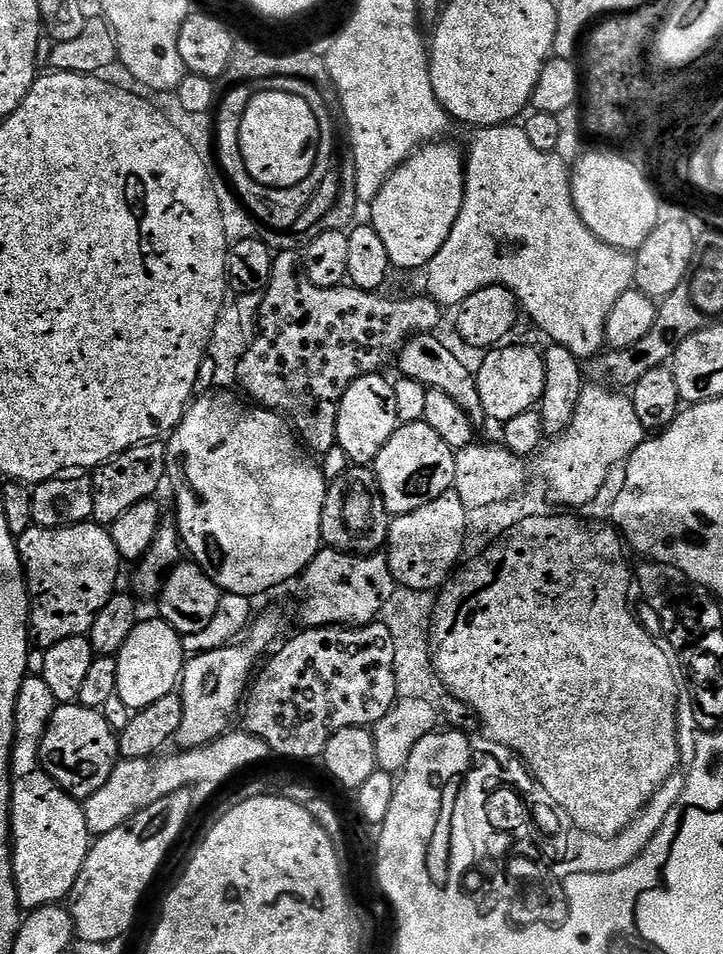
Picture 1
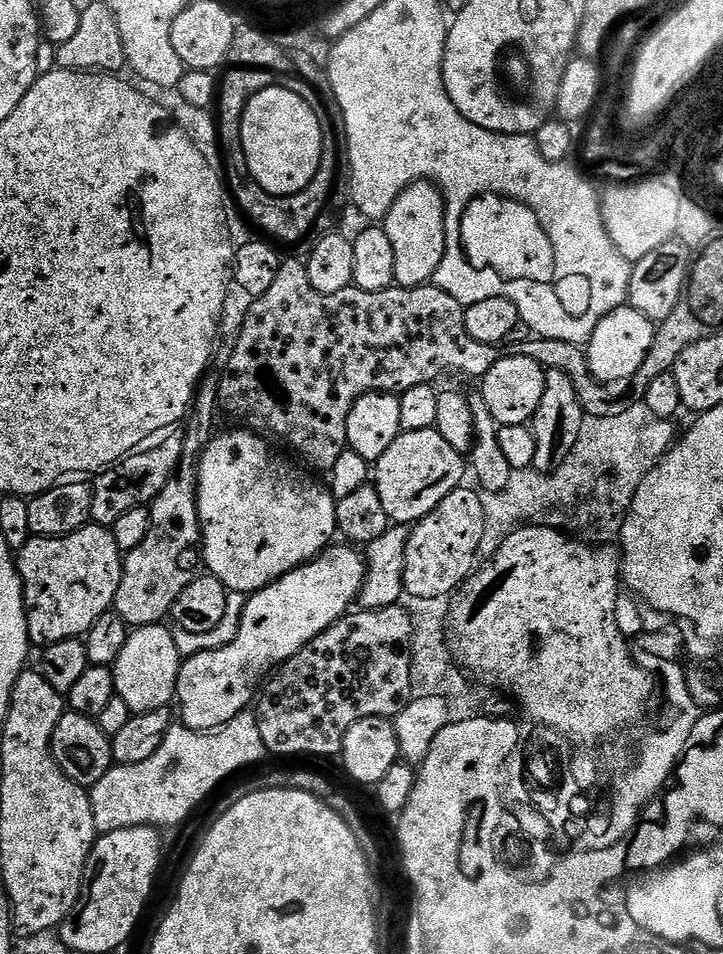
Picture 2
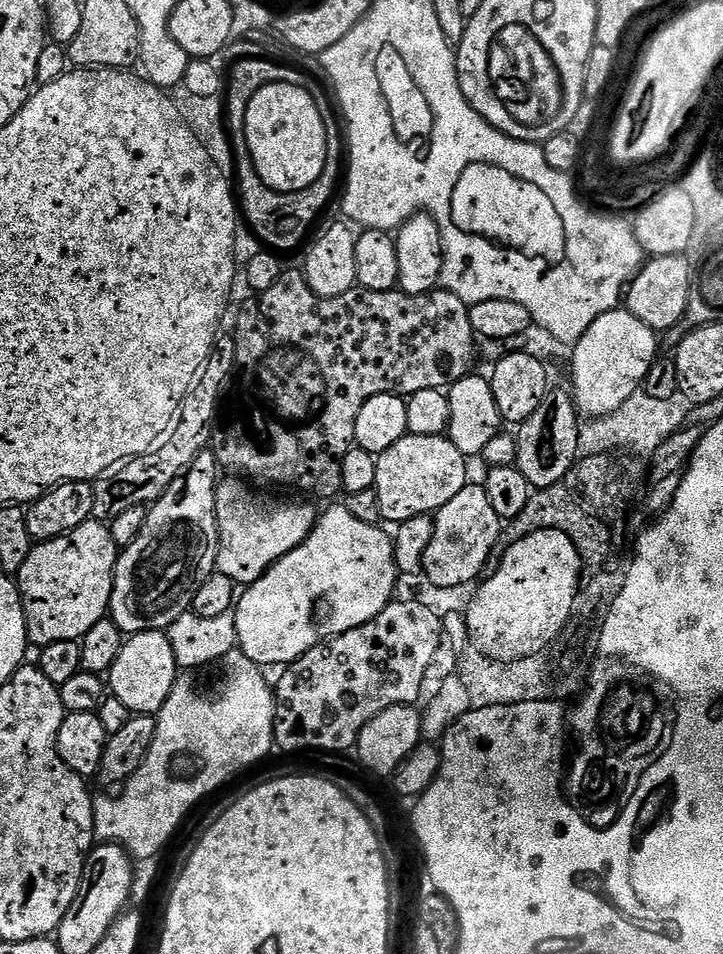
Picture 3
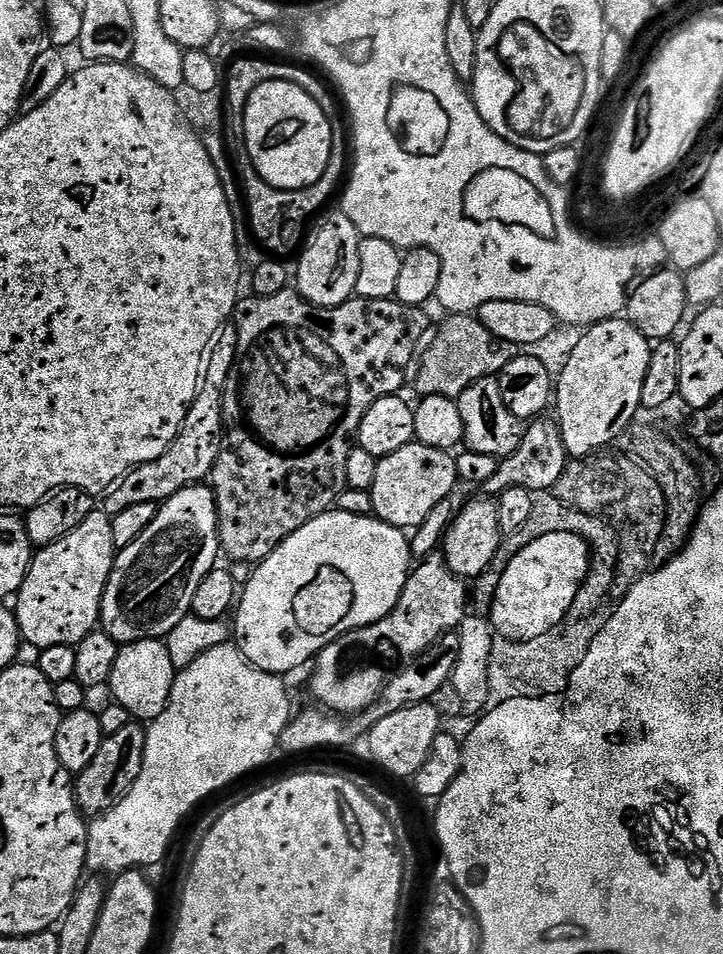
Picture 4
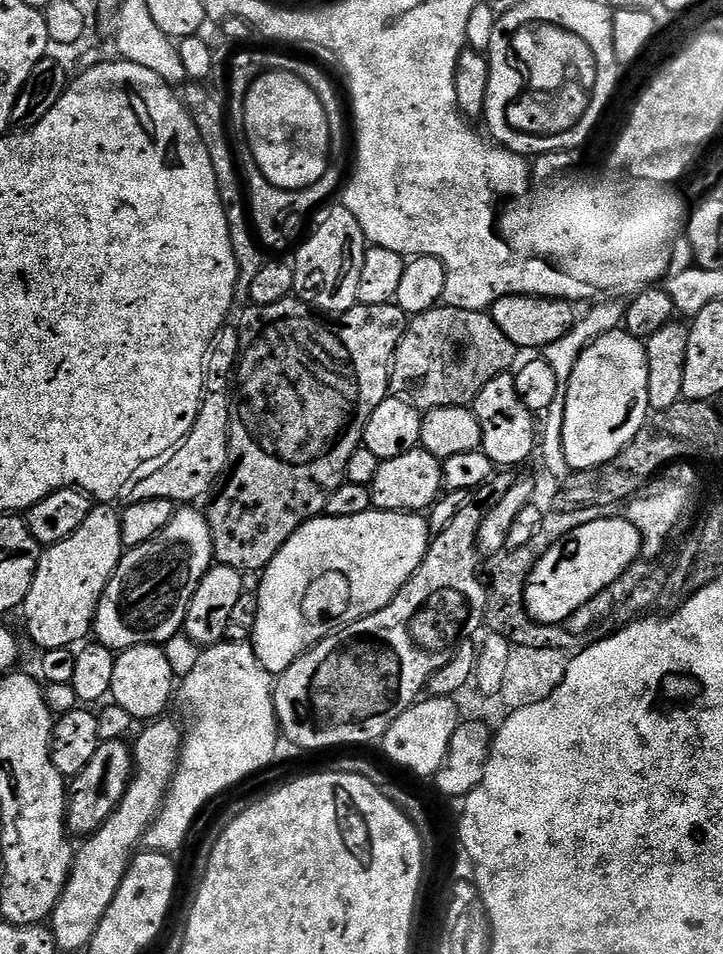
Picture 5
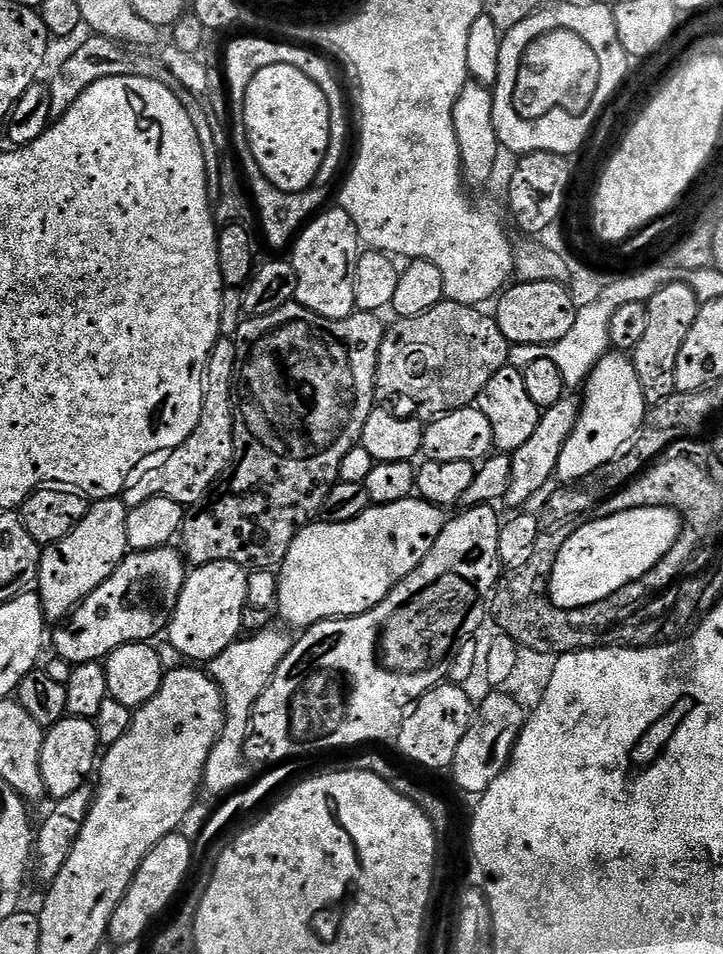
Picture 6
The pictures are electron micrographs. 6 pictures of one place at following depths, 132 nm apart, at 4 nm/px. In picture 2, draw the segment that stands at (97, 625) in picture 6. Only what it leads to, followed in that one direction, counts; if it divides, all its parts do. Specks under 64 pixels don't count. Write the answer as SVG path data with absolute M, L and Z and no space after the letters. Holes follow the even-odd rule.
M205 379L199 385L187 417L188 429L182 432L184 453L176 473L162 486L150 505L150 530L132 552L123 557L124 573L118 586L114 610L132 628L159 624L178 602L182 590L195 580L202 564L200 515L196 505L196 468L200 455L212 441L212 407L220 400L220 385L215 379Z

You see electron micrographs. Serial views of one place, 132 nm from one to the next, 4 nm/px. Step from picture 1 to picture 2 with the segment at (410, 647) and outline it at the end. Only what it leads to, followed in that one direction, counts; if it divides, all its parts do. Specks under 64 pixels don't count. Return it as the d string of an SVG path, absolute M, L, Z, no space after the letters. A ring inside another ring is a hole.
M405 593L404 596L401 597L401 607L408 610L408 612L411 615L411 622L413 625L413 639L412 639L412 650L411 650L411 670L410 670L410 688L411 688L411 694L413 699L418 698L436 698L436 697L442 697L449 701L449 717L451 719L454 719L455 721L464 721L464 720L472 720L474 717L481 715L485 709L484 704L486 702L486 692L485 690L478 684L478 682L472 682L476 684L469 685L467 680L467 675L459 668L459 665L456 664L455 660L452 657L452 651L451 648L448 645L448 639L447 639L447 622L448 622L448 614L449 609L448 606L448 600L445 596L439 596L438 598L418 598L417 596L410 595L408 593Z

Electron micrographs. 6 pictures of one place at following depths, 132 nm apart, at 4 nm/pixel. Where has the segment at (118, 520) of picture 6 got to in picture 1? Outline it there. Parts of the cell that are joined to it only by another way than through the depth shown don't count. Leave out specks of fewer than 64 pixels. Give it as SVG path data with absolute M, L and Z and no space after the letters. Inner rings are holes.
M95 522L71 524L65 528L37 528L26 530L18 537L16 549L20 552L20 564L24 567L24 578L28 586L30 607L28 627L33 641L41 644L41 649L54 646L66 638L83 636L89 630L102 606L117 591L116 579L120 576L122 561L114 546L114 538L107 527Z

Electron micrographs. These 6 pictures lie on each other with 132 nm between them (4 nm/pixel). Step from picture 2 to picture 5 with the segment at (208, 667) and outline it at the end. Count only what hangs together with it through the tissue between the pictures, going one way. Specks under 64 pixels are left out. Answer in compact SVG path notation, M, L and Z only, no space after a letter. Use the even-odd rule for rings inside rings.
M369 510L362 514L347 516L346 518L321 514L311 520L307 520L280 547L278 554L268 563L268 567L263 569L262 575L259 577L261 580L260 589L256 592L256 621L252 624L250 643L260 666L265 671L273 674L282 673L304 652L308 651L309 648L313 648L318 641L323 640L325 636L331 636L334 630L346 624L353 624L355 620L361 620L363 616L369 616L385 608L407 586L409 578L416 575L417 570L420 569L421 562L424 561L425 554L428 552L430 532L428 536L428 524L423 520L424 518L423 515L415 512L382 512L379 510Z

